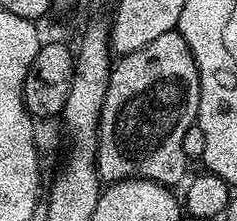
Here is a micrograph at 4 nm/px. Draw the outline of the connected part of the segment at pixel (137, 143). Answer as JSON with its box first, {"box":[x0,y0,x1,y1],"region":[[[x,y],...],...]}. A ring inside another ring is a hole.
{"box":[97,30,199,188],"region":[[[176,30],[167,32],[151,44],[143,44],[130,54],[122,54],[109,71],[109,87],[103,100],[101,124],[97,127],[97,174],[102,183],[122,182],[128,178],[146,178],[170,188],[187,178],[187,159],[183,152],[183,136],[195,125],[199,108],[199,68],[187,46],[187,40]]]}

